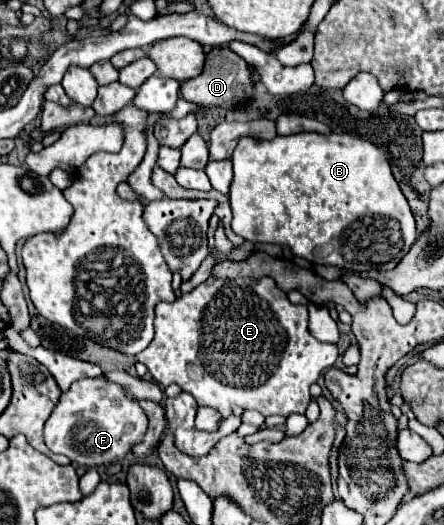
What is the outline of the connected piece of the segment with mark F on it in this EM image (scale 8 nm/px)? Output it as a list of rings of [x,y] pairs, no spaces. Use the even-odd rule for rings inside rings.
[[[103,378],[79,380],[69,392],[61,394],[59,404],[45,424],[45,444],[51,452],[63,454],[81,466],[105,466],[123,456],[143,438],[147,416],[139,402],[131,400],[117,384],[107,384]]]

